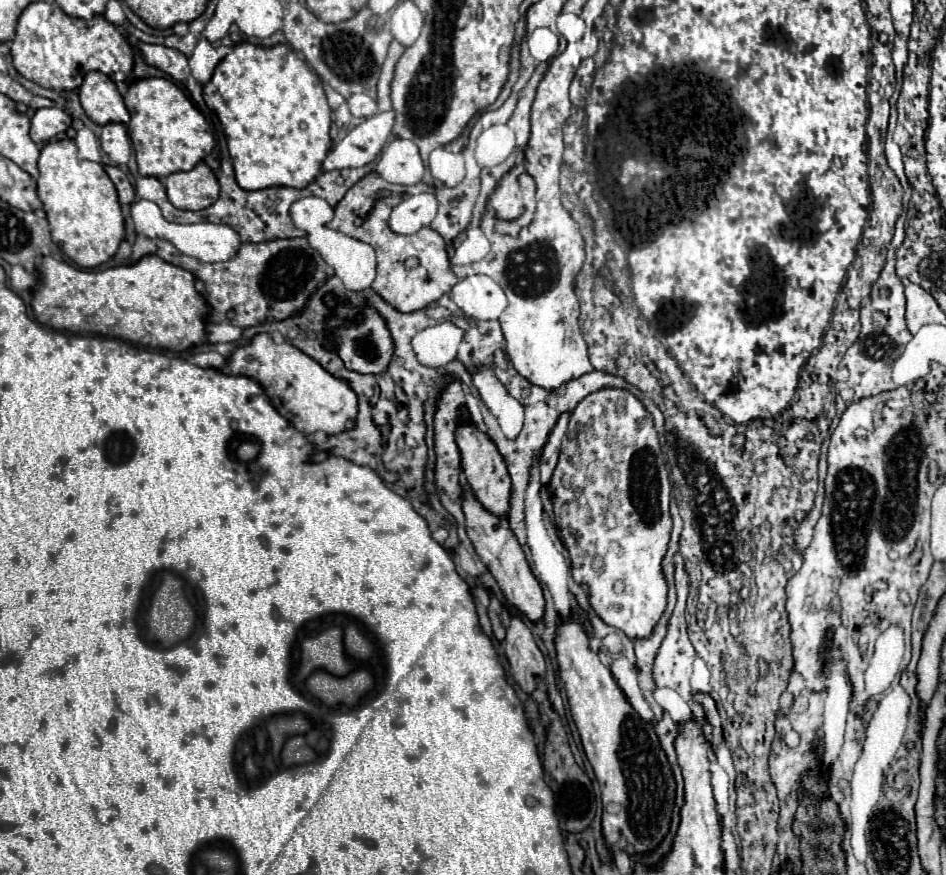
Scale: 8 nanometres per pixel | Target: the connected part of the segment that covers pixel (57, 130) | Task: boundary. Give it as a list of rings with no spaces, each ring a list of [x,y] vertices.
[[[41,108],[31,118],[31,138],[35,142],[49,142],[71,126],[71,116],[59,108]]]

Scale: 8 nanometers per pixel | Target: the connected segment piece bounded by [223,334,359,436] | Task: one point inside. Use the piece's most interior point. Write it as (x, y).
(301, 390)

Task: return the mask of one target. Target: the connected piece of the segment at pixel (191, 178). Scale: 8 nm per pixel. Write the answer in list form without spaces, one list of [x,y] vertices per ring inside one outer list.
[[[205,162],[189,172],[175,172],[165,178],[169,202],[179,210],[205,210],[219,198],[219,184]]]

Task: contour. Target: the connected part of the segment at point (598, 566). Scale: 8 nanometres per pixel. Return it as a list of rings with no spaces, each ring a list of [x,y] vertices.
[[[599,390],[595,394],[589,394],[587,398],[583,398],[577,408],[573,410],[571,418],[569,418],[569,428],[567,434],[563,436],[563,444],[561,444],[561,454],[559,454],[559,462],[557,468],[553,472],[553,478],[549,482],[549,490],[553,496],[553,512],[555,512],[555,526],[559,530],[559,536],[569,552],[571,558],[571,572],[573,572],[573,580],[579,586],[587,588],[587,596],[589,596],[589,604],[591,608],[597,612],[597,616],[607,624],[613,626],[617,630],[621,630],[627,638],[635,640],[635,638],[649,638],[657,626],[657,622],[661,620],[661,616],[665,614],[667,608],[667,578],[663,574],[663,558],[667,554],[667,546],[669,546],[669,538],[671,538],[671,514],[669,514],[669,502],[671,502],[671,482],[665,470],[665,462],[661,456],[661,448],[659,448],[659,436],[653,428],[653,418],[651,414],[643,408],[643,404],[627,390]]]

